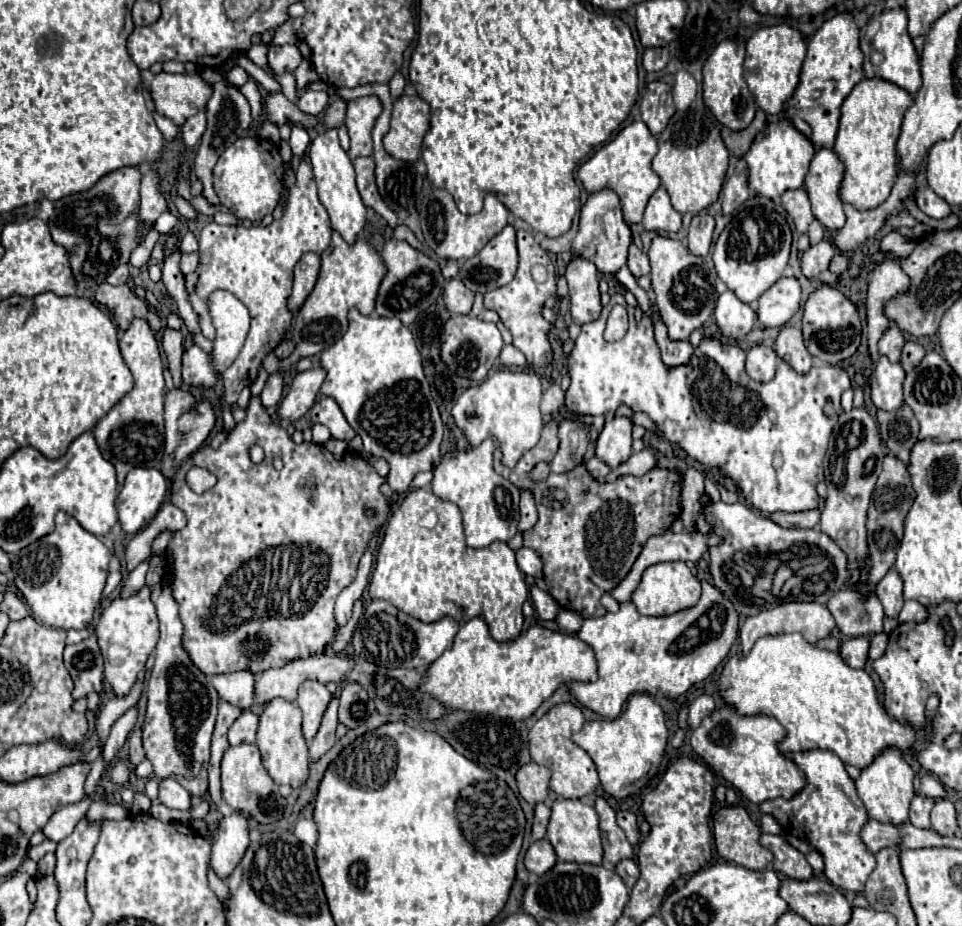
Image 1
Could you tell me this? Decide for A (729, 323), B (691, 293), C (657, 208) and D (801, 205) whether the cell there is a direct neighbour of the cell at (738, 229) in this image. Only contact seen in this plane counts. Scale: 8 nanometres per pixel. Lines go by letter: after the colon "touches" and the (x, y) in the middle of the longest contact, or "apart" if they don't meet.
A: touches (737, 297)
B: touches (715, 271)
C: apart
D: touches (790, 223)

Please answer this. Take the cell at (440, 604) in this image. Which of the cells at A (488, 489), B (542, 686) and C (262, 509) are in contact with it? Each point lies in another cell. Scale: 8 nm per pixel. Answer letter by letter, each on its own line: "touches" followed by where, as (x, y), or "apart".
A: touches (462, 522)
B: touches (489, 630)
C: touches (388, 517)

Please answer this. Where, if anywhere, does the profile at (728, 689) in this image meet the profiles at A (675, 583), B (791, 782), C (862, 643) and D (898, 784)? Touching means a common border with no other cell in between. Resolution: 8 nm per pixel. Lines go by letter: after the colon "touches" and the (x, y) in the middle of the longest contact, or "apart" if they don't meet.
A: apart
B: touches (763, 715)
C: touches (847, 663)
D: touches (879, 754)

